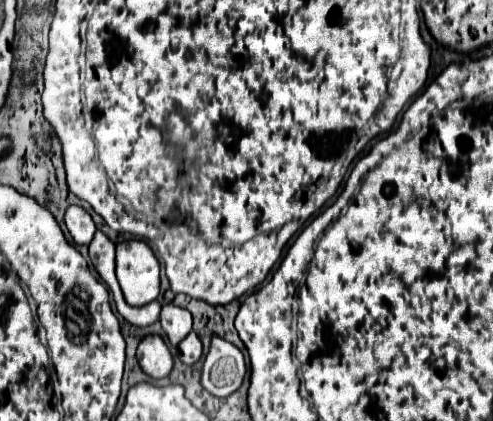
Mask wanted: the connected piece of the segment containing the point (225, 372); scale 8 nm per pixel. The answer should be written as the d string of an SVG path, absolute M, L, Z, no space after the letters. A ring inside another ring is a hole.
M214 336L202 368L202 386L214 396L230 396L246 376L244 354L228 340Z

